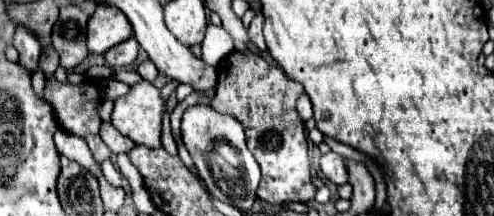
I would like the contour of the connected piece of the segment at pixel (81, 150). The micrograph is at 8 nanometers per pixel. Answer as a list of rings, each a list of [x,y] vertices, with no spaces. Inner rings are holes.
[[[58,129],[58,131],[54,133],[54,143],[56,143],[56,149],[58,149],[60,155],[64,155],[64,157],[68,157],[70,161],[76,161],[76,163],[82,165],[84,169],[88,169],[94,177],[98,177],[98,183],[100,183],[100,185],[110,185],[110,183],[106,181],[102,169],[100,169],[98,163],[94,161],[92,153],[90,153],[90,149],[88,149],[88,143],[86,143],[82,137],[72,135],[72,133],[64,131],[64,129]]]

